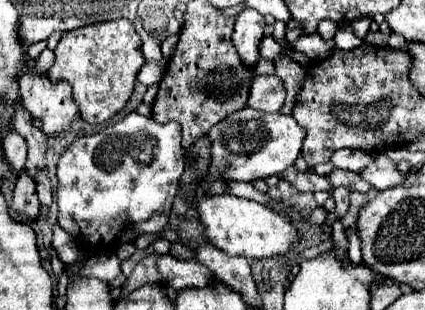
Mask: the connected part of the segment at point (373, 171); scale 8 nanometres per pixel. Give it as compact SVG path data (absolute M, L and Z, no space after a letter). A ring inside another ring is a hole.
M377 155L375 161L361 171L361 177L367 183L371 183L375 189L383 191L383 189L391 189L393 185L401 185L401 181L405 181L407 175L401 173L387 155Z

